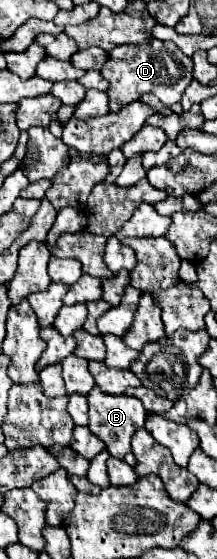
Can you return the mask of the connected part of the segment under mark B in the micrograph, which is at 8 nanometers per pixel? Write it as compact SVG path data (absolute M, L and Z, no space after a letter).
M94 387L88 393L88 405L90 405L88 429L106 443L106 449L108 449L108 453L112 457L124 459L124 455L132 451L132 437L134 437L134 433L144 427L144 419L148 415L146 409L142 407L142 403L136 397L108 395L108 393L102 393L98 387Z

